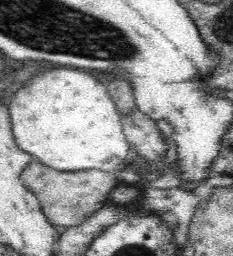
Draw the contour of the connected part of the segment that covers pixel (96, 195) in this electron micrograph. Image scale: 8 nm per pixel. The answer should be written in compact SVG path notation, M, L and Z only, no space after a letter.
M32 161L20 176L22 183L34 193L38 199L44 215L51 223L63 226L80 225L95 211L104 207L109 201L109 194L120 181L116 179L116 172L102 170L82 170L78 172L63 172L51 169L40 161Z

